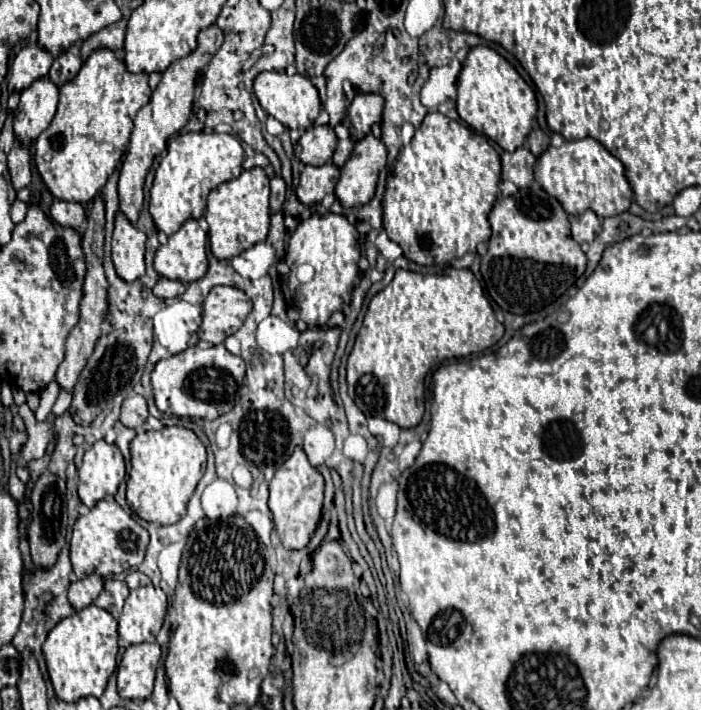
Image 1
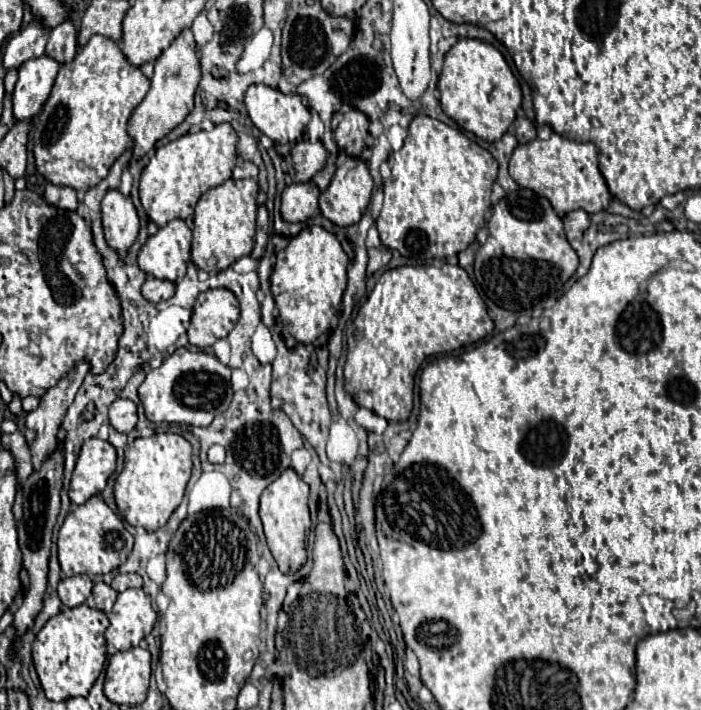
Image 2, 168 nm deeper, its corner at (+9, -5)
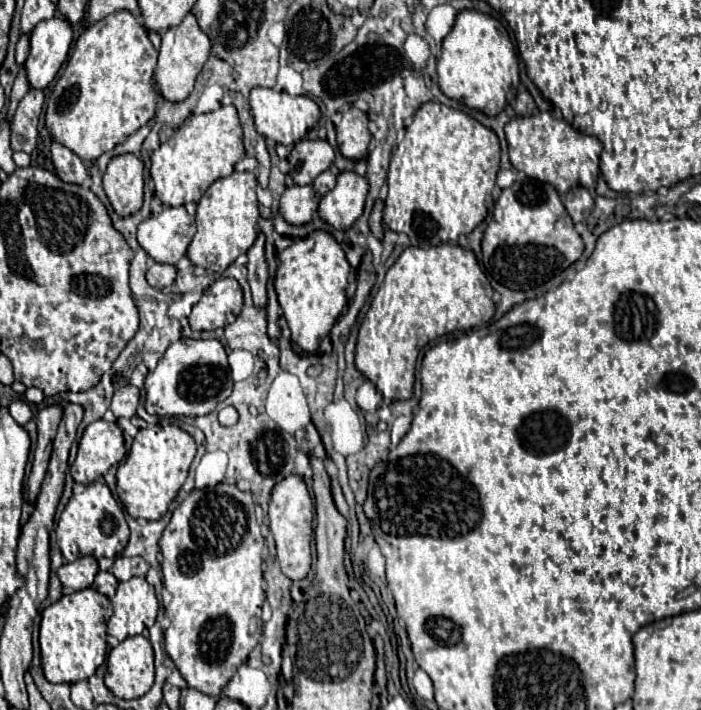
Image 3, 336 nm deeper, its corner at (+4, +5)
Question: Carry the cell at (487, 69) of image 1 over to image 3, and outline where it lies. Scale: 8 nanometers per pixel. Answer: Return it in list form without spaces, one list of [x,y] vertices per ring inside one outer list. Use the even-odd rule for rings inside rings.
[[[461,10],[451,32],[443,38],[441,58],[437,60],[439,88],[445,96],[463,102],[469,108],[497,114],[509,104],[519,86],[519,62],[515,46],[499,20],[479,10]]]

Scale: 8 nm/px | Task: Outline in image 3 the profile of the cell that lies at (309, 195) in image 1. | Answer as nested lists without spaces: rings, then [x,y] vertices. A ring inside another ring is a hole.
[[[289,186],[281,196],[281,216],[289,224],[307,224],[317,206],[319,194],[311,186]]]

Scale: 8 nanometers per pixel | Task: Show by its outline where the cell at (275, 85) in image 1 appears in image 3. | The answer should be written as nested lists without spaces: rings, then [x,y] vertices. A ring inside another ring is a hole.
[[[253,88],[251,90],[251,114],[255,118],[255,128],[261,136],[275,140],[277,144],[295,144],[303,140],[305,134],[319,122],[319,106],[307,96],[289,96],[287,92],[275,92],[271,88]]]

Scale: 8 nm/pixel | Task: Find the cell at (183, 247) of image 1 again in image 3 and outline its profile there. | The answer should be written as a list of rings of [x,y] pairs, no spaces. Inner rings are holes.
[[[185,206],[163,208],[159,214],[151,214],[137,226],[137,242],[141,248],[155,260],[163,264],[177,264],[181,256],[185,256],[189,242],[195,236],[195,220],[187,214]]]

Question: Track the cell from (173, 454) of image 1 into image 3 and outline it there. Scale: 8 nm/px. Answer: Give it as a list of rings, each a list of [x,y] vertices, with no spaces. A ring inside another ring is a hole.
[[[155,424],[139,430],[125,462],[119,464],[117,470],[117,496],[127,514],[131,518],[159,520],[183,486],[189,466],[195,458],[195,450],[195,440],[179,426],[165,424],[163,428],[161,424]]]

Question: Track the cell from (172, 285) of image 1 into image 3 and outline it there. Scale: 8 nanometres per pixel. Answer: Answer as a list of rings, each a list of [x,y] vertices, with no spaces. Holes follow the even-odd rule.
[[[155,262],[155,264],[147,270],[147,282],[149,282],[153,288],[167,288],[167,286],[173,284],[175,274],[177,274],[175,266]]]

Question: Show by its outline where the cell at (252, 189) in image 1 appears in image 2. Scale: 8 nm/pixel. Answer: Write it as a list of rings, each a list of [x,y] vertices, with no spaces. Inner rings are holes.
[[[226,180],[224,184],[208,190],[196,204],[194,230],[192,230],[192,262],[206,270],[224,270],[254,248],[256,232],[256,196],[258,184],[254,180]]]

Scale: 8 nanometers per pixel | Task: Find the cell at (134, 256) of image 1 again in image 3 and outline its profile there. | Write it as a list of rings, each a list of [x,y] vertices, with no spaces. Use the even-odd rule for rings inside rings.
[[[121,154],[109,160],[103,176],[109,202],[119,216],[141,210],[143,204],[143,160],[137,154]]]

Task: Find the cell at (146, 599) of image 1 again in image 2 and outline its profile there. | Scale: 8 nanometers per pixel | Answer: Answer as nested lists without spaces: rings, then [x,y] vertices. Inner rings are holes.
[[[128,588],[118,594],[116,606],[108,616],[110,626],[105,631],[107,646],[113,646],[117,652],[126,652],[134,648],[148,636],[156,622],[156,612],[152,600],[142,590]]]

